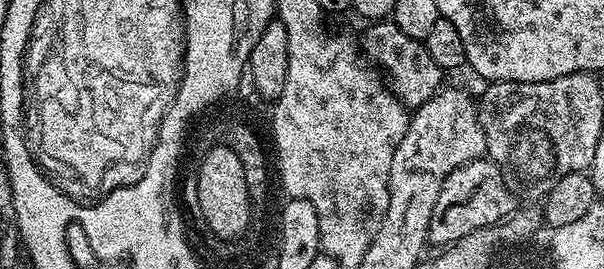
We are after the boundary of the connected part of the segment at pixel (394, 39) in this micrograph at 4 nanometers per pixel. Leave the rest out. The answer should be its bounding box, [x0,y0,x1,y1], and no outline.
[358,20,446,108]

